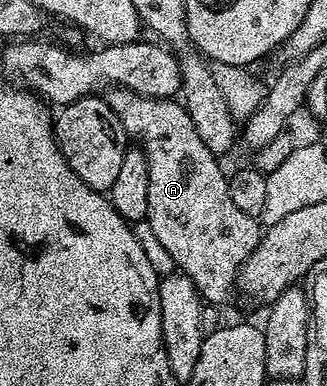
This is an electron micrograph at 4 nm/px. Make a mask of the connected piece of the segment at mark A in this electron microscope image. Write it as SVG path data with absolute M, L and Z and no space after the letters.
M112 87L105 99L113 114L117 114L128 137L137 142L147 156L148 210L145 223L151 227L153 234L157 234L157 242L165 246L176 269L195 283L204 301L208 305L225 303L231 296L231 288L233 292L236 287L240 266L257 246L261 235L260 221L237 210L233 198L229 198L228 173L219 169L220 161L209 150L209 146L201 142L197 126L193 126L193 118L189 118L186 108L178 99L158 100L128 88L117 87Z

